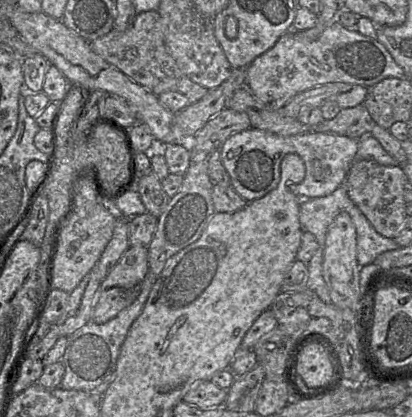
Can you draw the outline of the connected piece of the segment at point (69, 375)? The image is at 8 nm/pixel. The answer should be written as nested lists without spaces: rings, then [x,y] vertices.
[[[148,272],[142,283],[141,291],[132,304],[109,321],[102,324],[90,321],[67,337],[67,347],[61,359],[65,367],[65,374],[60,384],[61,388],[93,392],[106,376],[115,370],[121,346],[132,323],[141,314],[156,279],[156,276],[149,276]]]

